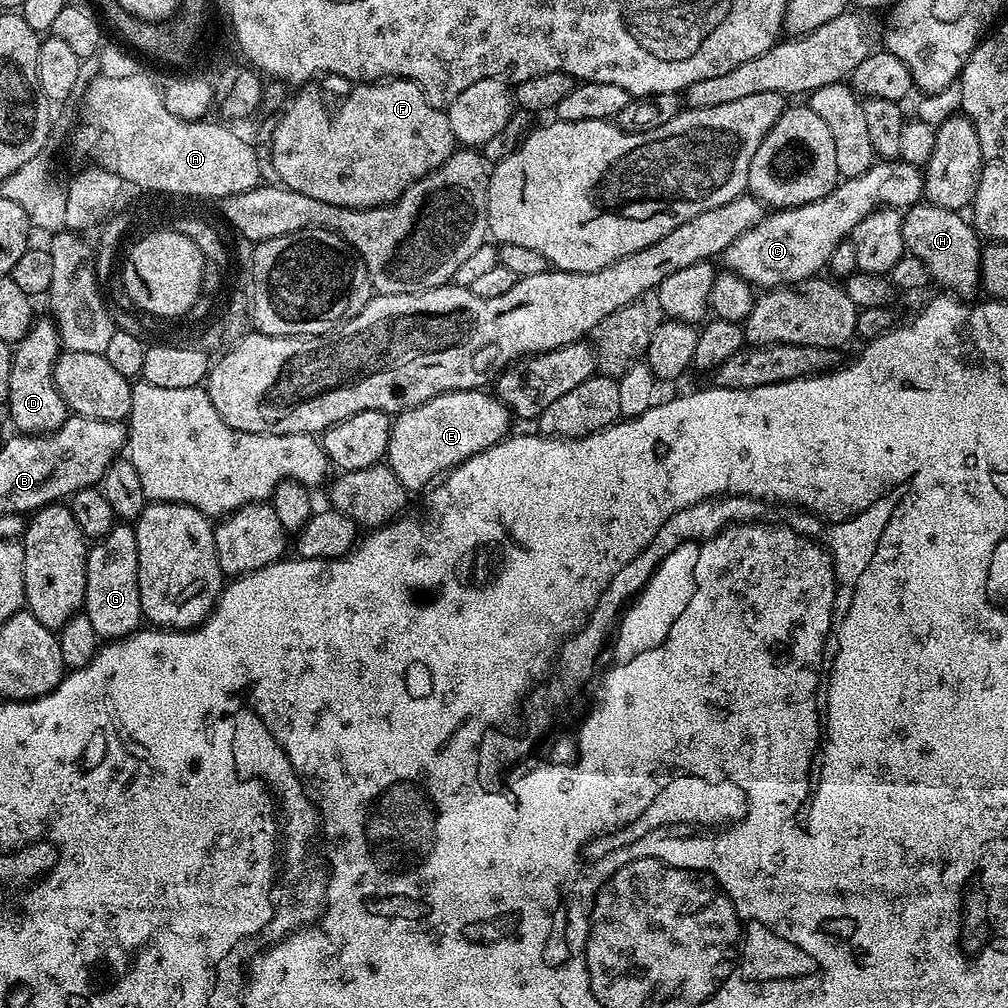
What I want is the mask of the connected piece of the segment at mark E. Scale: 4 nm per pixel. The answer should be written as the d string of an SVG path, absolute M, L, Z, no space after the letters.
M458 390L457 392L443 392L434 398L430 398L425 404L419 404L399 413L392 421L390 430L390 442L388 443L388 455L386 463L394 470L398 482L409 493L419 493L427 489L433 482L466 462L474 454L494 446L509 435L508 420L510 413L508 407L488 390Z

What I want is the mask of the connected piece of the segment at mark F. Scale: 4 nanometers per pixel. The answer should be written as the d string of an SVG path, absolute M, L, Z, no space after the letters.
M381 80L356 84L353 92L331 112L320 92L304 86L288 104L272 132L272 168L281 185L298 194L343 208L377 208L392 204L414 182L450 158L457 141L444 108L436 108L413 80Z

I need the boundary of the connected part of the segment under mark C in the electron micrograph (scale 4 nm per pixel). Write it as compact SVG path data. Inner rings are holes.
M902 159L880 160L873 163L870 170L861 176L849 176L841 179L836 189L821 200L803 204L797 208L782 208L765 215L746 234L734 238L730 246L722 253L723 267L730 272L736 272L744 280L761 289L777 287L781 284L797 284L800 280L808 280L817 275L828 263L837 246L845 243L852 232L875 208L887 206L907 210L914 204L921 203L924 194L924 172L915 164L908 164Z

